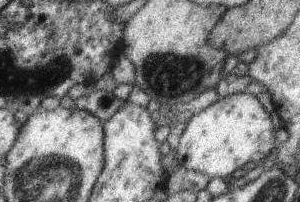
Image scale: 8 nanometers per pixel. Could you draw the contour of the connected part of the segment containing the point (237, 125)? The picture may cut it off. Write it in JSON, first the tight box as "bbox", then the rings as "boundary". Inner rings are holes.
{"bbox":[175,93,278,179],"boundary":[[[233,93],[227,97],[221,97],[198,113],[192,114],[184,124],[175,150],[177,163],[183,165],[185,169],[193,169],[209,178],[224,179],[231,177],[231,173],[243,167],[245,163],[263,160],[271,149],[274,149],[275,132],[278,126],[275,116],[265,112],[257,97],[247,93]]]}

